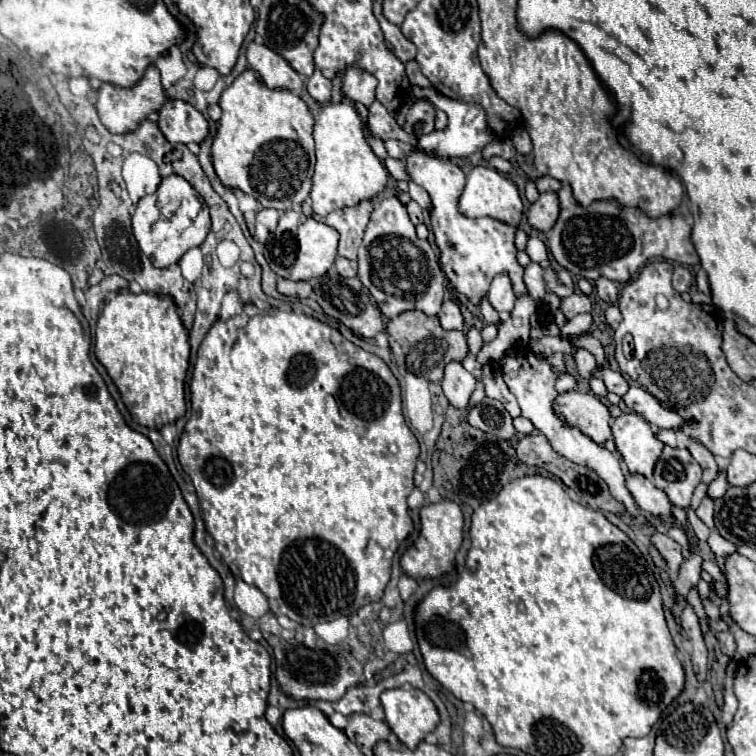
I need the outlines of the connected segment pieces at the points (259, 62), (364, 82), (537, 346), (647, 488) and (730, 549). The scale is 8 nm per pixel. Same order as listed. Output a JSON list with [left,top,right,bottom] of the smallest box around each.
[[247,42,303,92],[343,66,377,106],[529,336,573,357],[625,474,671,522],[707,532,737,558]]

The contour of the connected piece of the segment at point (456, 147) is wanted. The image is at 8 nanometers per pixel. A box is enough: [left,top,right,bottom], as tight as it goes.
[411,86,495,158]

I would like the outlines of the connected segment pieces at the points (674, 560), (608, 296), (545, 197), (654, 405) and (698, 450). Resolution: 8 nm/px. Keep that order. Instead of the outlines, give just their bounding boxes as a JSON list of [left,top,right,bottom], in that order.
[[649,532,683,574],[595,278,619,304],[529,192,559,230],[623,386,693,430],[689,440,719,484]]

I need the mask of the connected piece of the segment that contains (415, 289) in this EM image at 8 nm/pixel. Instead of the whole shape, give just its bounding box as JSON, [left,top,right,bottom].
[357,196,445,318]

